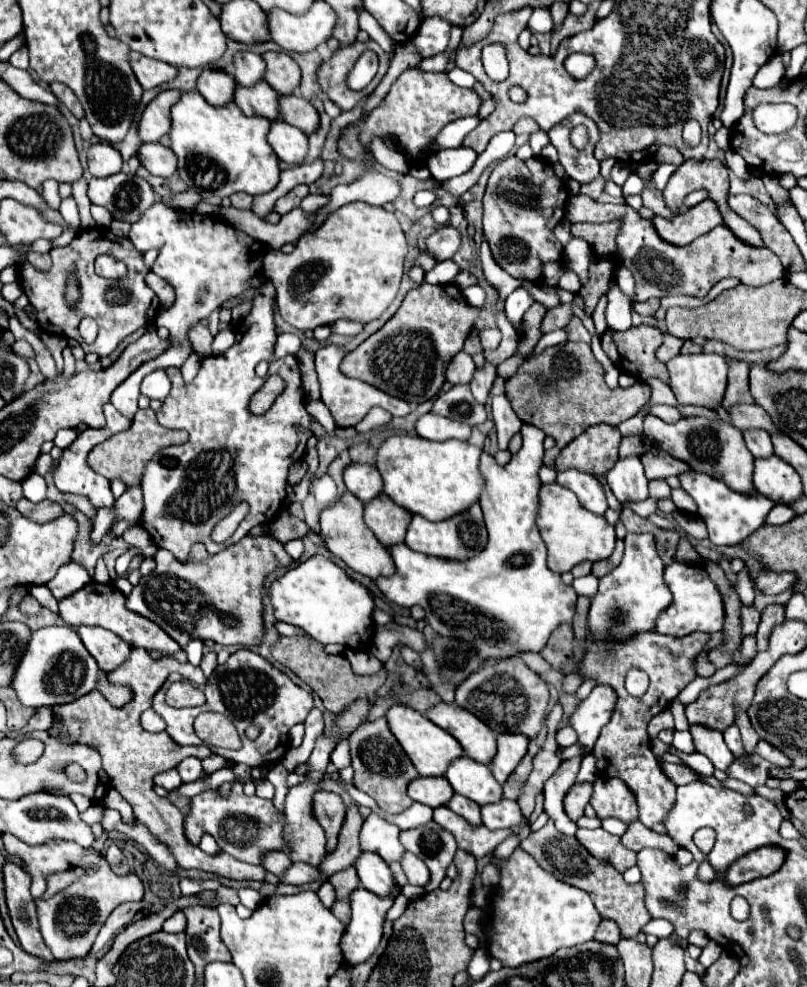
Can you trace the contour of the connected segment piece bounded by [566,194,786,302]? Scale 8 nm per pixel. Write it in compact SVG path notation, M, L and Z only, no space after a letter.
M572 196L566 206L568 222L612 222L620 220L620 232L616 236L616 254L620 256L620 264L626 266L636 282L634 302L646 302L648 298L664 298L668 294L688 294L696 298L704 298L708 290L720 282L722 278L738 278L748 286L764 286L774 282L786 274L780 266L780 260L768 248L752 248L744 246L744 242L736 240L736 236L726 228L718 226L708 234L696 238L696 242L688 246L668 246L662 238L658 238L650 220L644 220L634 208L618 206L618 204L600 204L588 196Z

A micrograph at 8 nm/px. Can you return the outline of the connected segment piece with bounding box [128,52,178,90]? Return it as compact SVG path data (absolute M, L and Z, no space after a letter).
M128 52L128 58L130 58L130 66L132 66L132 70L134 70L134 74L144 90L156 88L156 86L176 78L178 70L170 64L146 58L146 56L136 54L136 52Z

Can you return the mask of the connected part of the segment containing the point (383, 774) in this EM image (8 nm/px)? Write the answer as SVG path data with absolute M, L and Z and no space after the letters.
M386 718L366 722L350 736L350 756L354 768L354 784L366 794L370 794L384 812L400 814L412 804L412 798L408 798L406 794L406 786L412 778L418 776L418 772L388 730Z

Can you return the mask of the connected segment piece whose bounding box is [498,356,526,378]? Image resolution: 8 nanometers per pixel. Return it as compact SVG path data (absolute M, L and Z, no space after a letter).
M510 356L508 360L504 360L500 366L498 366L498 376L502 376L502 378L510 378L516 370L518 370L518 366L520 366L520 362L524 362L526 358L520 358L520 356Z

